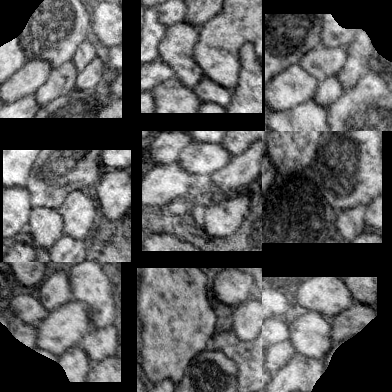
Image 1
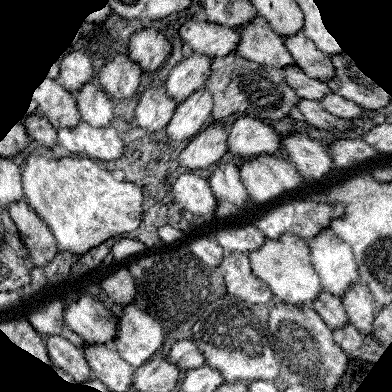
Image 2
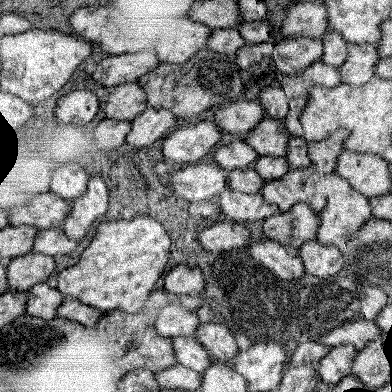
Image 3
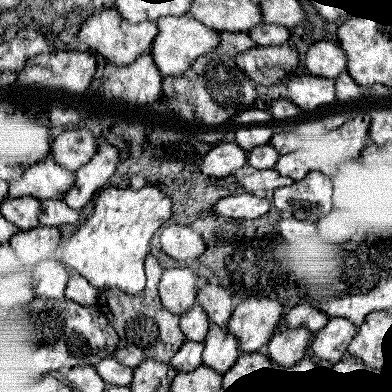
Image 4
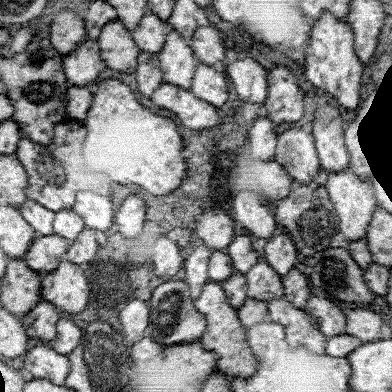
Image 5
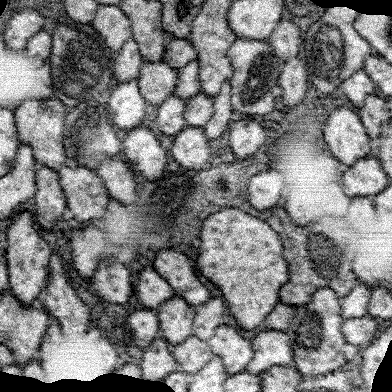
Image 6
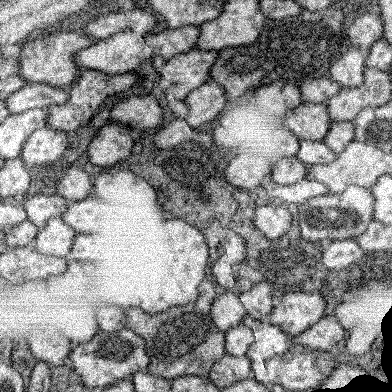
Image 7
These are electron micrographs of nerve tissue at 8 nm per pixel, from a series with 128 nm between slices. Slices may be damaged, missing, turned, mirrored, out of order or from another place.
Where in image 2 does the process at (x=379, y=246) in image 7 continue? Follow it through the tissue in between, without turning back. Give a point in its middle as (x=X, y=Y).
(x=240, y=283)

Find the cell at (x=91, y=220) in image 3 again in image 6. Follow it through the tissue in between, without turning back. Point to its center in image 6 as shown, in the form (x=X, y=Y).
(x=174, y=264)

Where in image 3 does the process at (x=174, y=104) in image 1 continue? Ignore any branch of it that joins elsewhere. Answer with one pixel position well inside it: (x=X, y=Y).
(x=271, y=138)

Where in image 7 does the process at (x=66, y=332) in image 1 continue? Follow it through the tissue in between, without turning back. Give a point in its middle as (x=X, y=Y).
(x=89, y=216)

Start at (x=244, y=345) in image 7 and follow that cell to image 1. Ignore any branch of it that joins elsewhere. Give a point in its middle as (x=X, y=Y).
(x=266, y=332)

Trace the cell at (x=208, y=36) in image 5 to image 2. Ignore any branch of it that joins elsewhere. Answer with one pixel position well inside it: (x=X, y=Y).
(x=76, y=70)

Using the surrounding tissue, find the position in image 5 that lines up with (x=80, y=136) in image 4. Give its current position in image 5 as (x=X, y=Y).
(x=222, y=82)

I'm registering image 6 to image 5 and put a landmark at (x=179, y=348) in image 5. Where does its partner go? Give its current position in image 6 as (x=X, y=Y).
(x=251, y=53)

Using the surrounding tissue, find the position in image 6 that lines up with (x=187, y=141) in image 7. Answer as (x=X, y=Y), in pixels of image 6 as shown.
(x=130, y=194)

